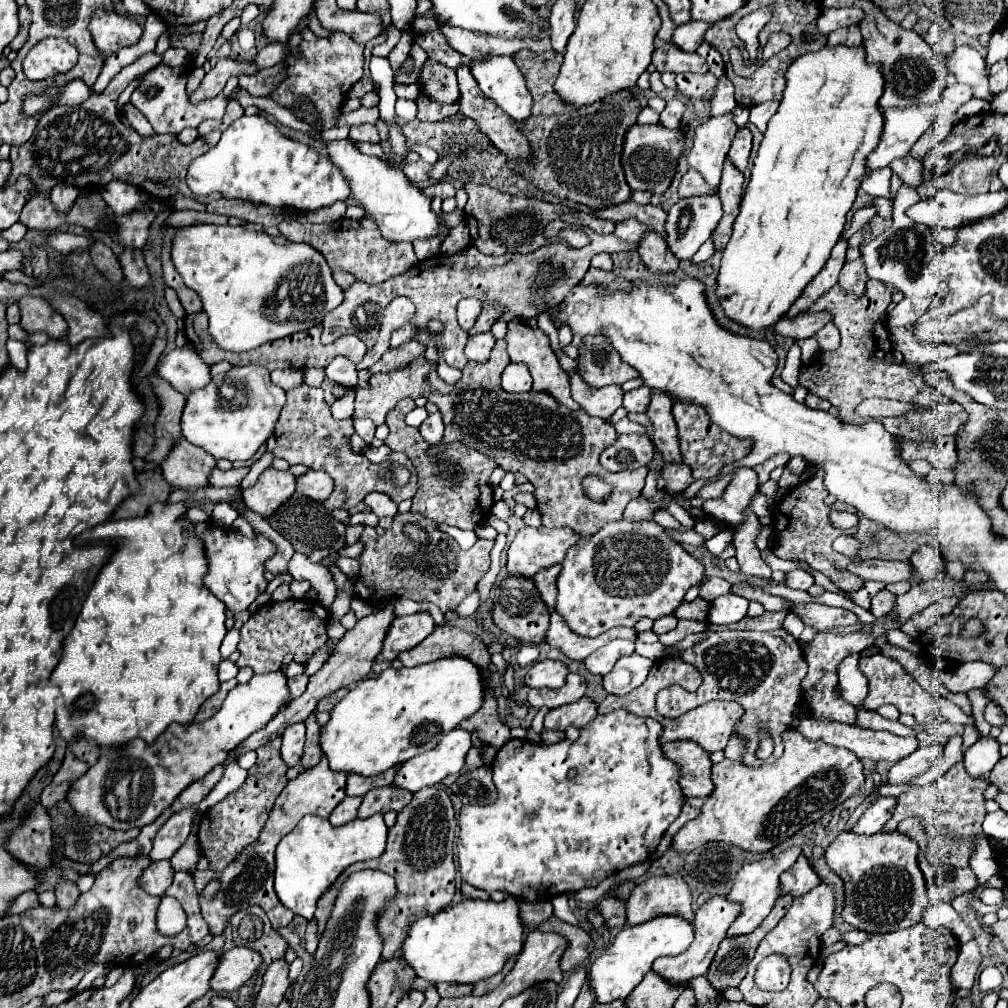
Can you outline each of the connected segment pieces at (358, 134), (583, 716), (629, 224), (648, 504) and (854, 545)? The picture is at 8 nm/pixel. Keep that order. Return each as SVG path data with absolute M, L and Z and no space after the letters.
M360 124L360 126L352 126L350 128L350 136L348 136L352 142L372 142L372 144L378 144L380 142L380 136L374 128L374 124Z
M582 698L580 702L550 710L546 714L546 718L544 718L544 726L546 726L546 730L562 730L562 732L568 726L582 728L588 722L592 722L596 718L596 714L598 714L596 704L592 700L588 700L588 698Z
M630 218L630 220L624 220L624 222L616 224L614 236L618 236L624 242L638 242L646 232L656 232L656 230L652 226L640 224L636 218Z
M640 494L638 498L634 498L634 500L628 502L628 506L626 506L626 510L624 510L624 518L644 522L644 520L652 520L654 512L658 512L658 510L664 510L664 506L648 500L646 496Z
M840 536L840 538L834 540L832 546L834 546L834 550L838 550L838 552L842 552L846 556L852 556L852 554L858 552L858 546L860 544L854 538L850 538L850 536Z

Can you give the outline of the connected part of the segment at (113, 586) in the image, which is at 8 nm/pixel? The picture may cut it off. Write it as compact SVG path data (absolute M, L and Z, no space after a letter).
M156 502L148 508L146 516L132 518L132 520L104 522L104 524L92 528L92 530L82 532L76 538L76 542L78 544L84 544L84 542L112 542L114 552L108 558L108 562L102 566L102 570L98 572L98 576L94 580L94 586L90 588L90 592L86 596L82 612L76 618L74 628L70 630L70 634L62 642L62 658L60 658L58 666L54 668L54 672L50 676L50 684L60 688L60 694L62 694L62 700L64 700L62 702L62 712L56 712L56 728L60 730L62 738L66 742L72 742L76 732L82 732L84 738L90 738L96 744L110 746L110 748L118 748L118 746L126 744L132 738L144 738L146 742L154 742L166 730L168 724L172 724L172 722L178 722L178 724L192 722L192 718L194 718L196 710L202 706L202 702L206 698L210 698L212 694L216 694L216 690L220 686L216 670L218 670L218 664L220 664L220 644L222 644L222 640L228 632L226 626L224 626L226 606L224 606L224 602L220 602L204 586L204 576L208 574L208 560L206 560L206 552L204 552L204 542L200 540L200 536L196 536L194 528L192 528L192 522L186 518L186 504L184 502L176 502L176 504Z

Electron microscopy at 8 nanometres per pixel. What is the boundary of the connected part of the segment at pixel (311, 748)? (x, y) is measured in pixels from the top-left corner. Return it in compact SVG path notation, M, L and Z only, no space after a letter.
M314 714L306 720L306 746L304 746L304 756L302 756L302 762L300 766L302 768L314 768L322 754L320 754L320 742L318 742L318 734L320 734L320 724L316 722Z

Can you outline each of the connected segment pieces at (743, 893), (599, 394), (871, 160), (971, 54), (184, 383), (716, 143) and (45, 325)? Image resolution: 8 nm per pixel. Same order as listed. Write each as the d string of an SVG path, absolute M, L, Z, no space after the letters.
M786 850L784 854L776 856L776 858L762 858L762 860L756 860L756 862L750 862L750 864L744 864L740 868L740 872L736 874L736 880L734 880L734 886L732 890L728 892L728 900L730 902L738 902L740 904L740 914L738 918L732 922L732 926L728 928L728 934L726 938L734 938L734 936L740 936L740 934L750 934L754 932L760 922L770 914L776 898L778 898L778 882L780 882L780 874L784 870L788 870L796 858L800 856L800 850Z
M568 372L568 376L570 376L570 386L572 386L572 398L580 404L580 408L586 414L610 420L614 410L622 406L622 388L620 386L592 388L576 372Z
M910 106L906 110L886 110L884 112L884 130L882 130L880 142L872 150L872 154L868 154L868 158L866 158L866 174L888 166L896 158L904 158L910 152L910 148L914 146L914 142L930 128L934 116L936 116L936 110L932 106Z
M956 46L954 52L944 56L946 68L954 74L956 82L974 86L976 98L988 98L988 78L984 72L984 56L972 46Z
M194 346L174 348L166 356L158 360L158 376L172 384L172 388L188 394L188 390L196 390L210 382L210 368L200 360Z
M726 112L724 116L714 116L704 126L696 128L690 140L688 162L706 178L706 182L710 182L710 186L720 184L722 164L736 130L738 126L734 122L734 114Z
M24 296L20 300L20 314L22 314L20 326L30 334L44 330L54 340L60 340L68 334L66 320L62 318L62 314L52 310L52 306L44 298Z

